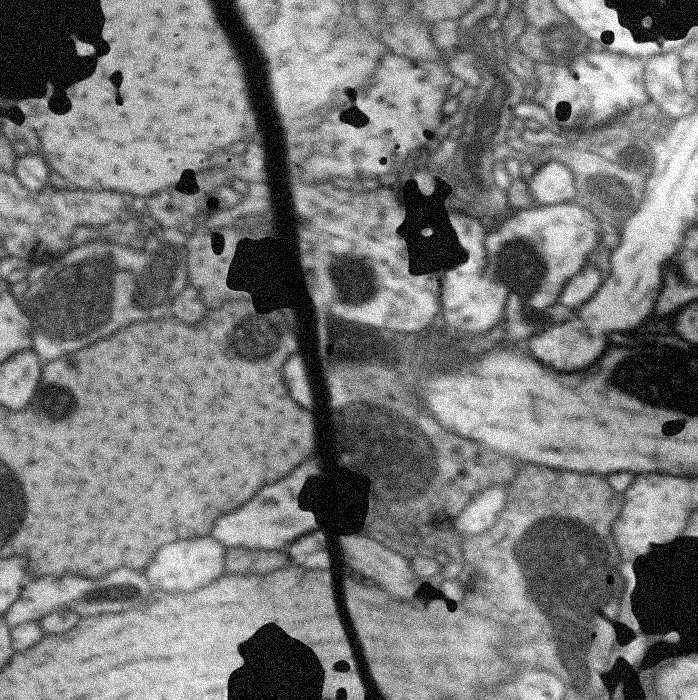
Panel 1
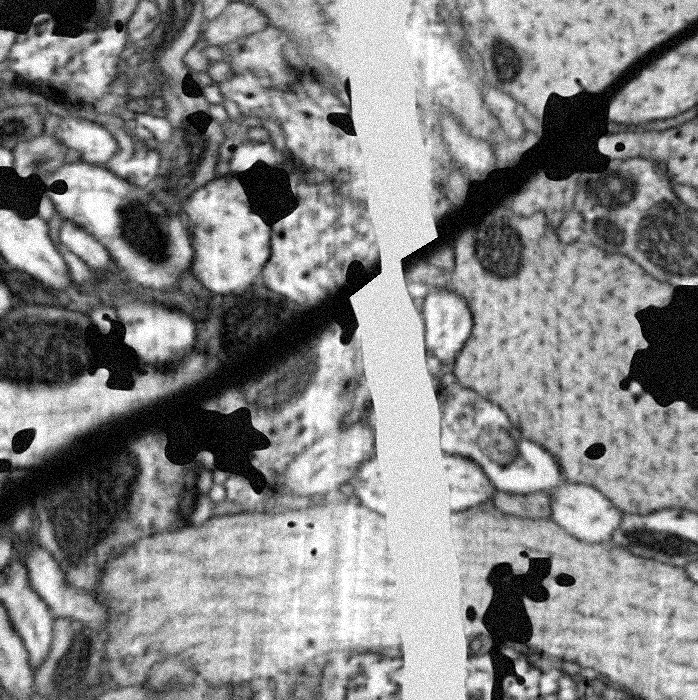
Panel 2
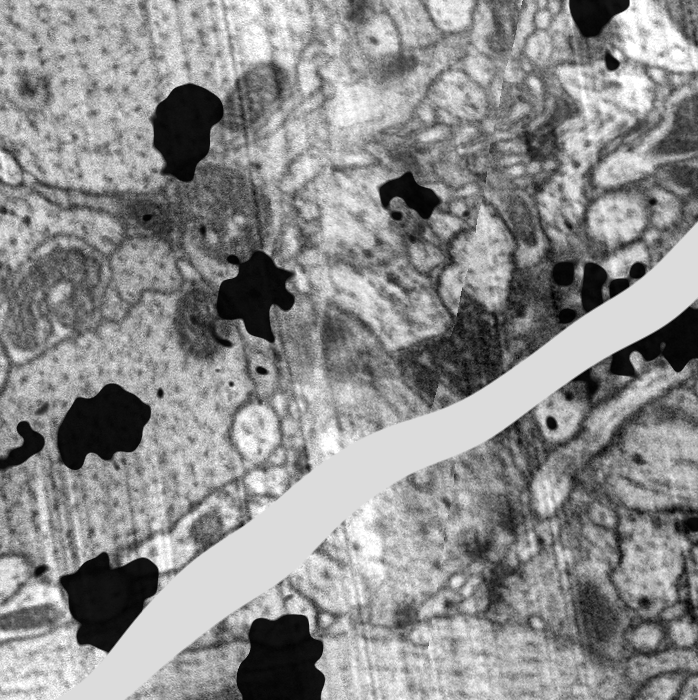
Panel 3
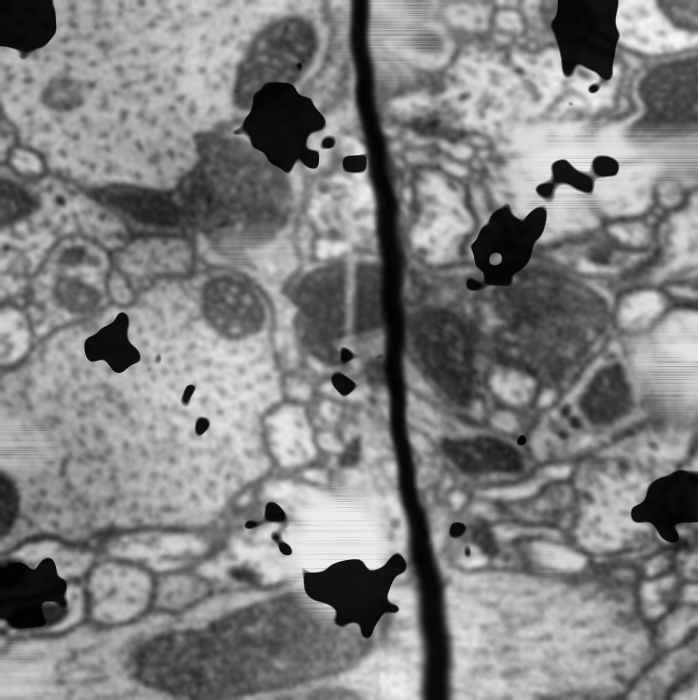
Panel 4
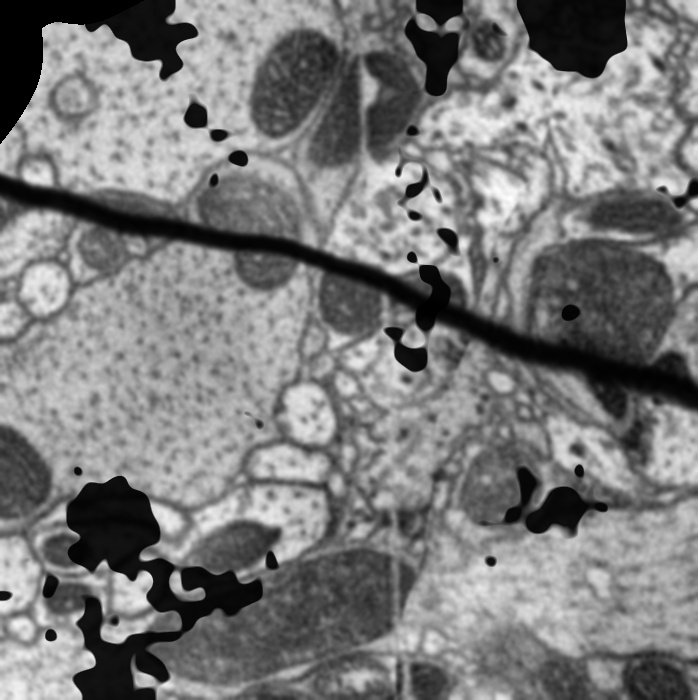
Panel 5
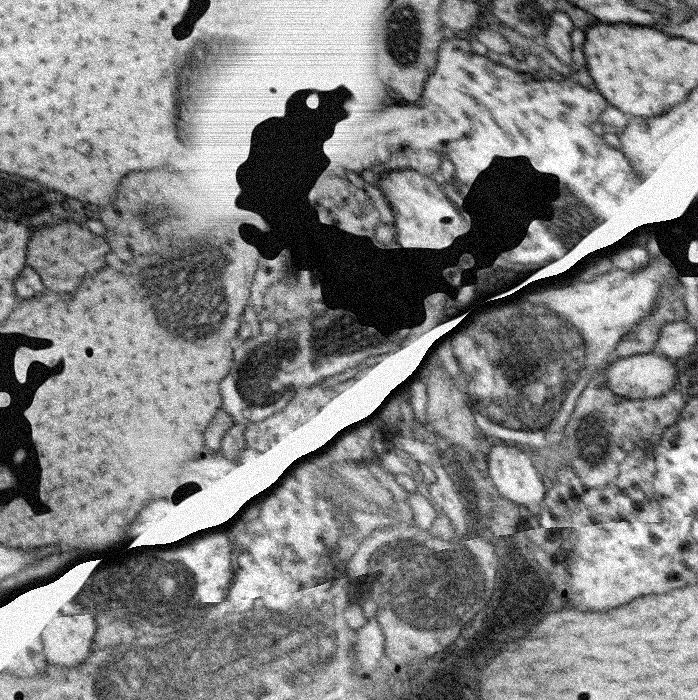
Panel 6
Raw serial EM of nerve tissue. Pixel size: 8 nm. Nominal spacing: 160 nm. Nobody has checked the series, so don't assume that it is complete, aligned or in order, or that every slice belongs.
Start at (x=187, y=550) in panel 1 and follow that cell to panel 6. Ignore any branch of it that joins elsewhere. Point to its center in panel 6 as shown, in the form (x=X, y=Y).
(x=67, y=631)

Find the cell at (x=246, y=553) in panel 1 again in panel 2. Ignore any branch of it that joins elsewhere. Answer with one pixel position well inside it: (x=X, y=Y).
(x=538, y=505)

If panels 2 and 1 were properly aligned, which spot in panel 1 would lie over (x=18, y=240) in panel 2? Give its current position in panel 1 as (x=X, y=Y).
(x=649, y=273)

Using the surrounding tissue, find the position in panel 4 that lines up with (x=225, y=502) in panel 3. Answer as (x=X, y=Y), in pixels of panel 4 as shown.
(x=273, y=493)

